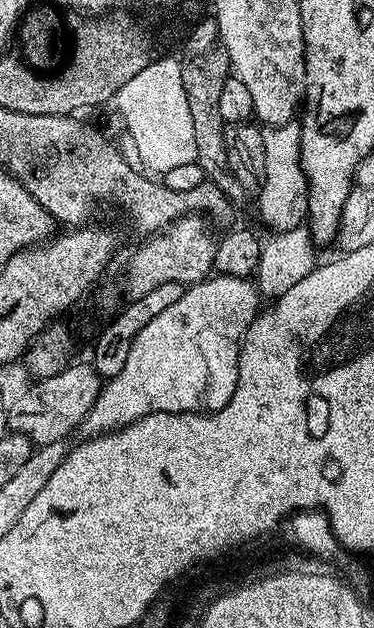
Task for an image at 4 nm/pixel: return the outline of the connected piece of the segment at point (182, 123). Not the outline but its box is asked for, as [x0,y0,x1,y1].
[114,56,196,170]

